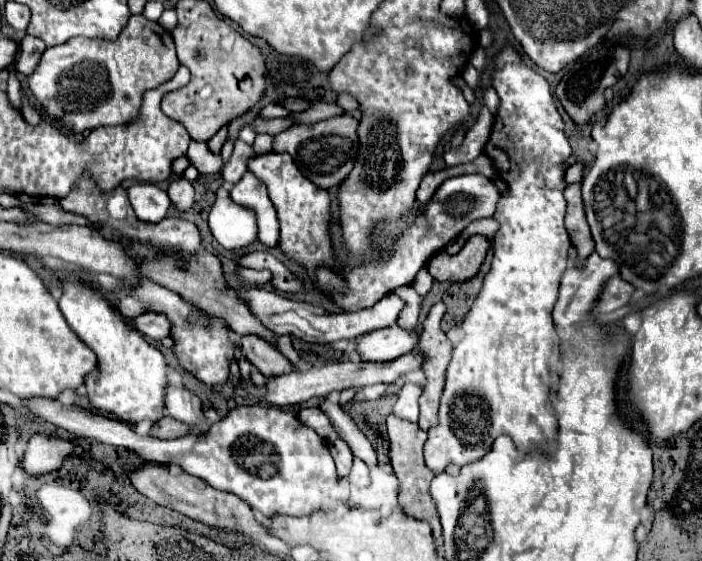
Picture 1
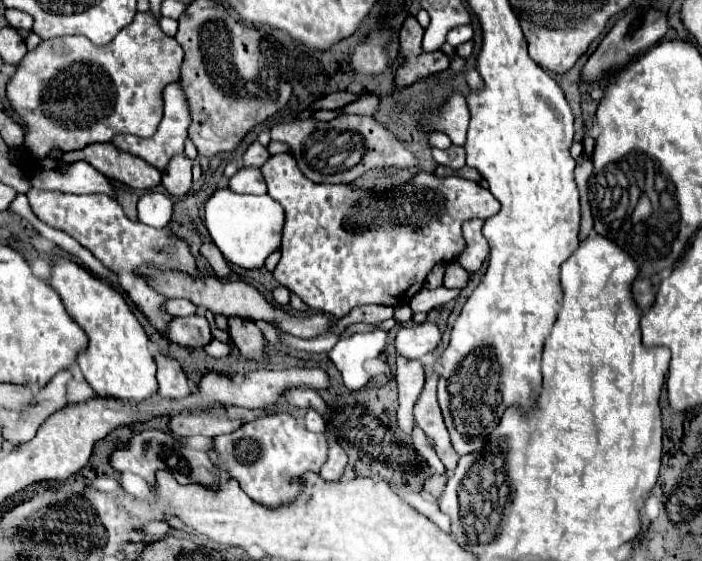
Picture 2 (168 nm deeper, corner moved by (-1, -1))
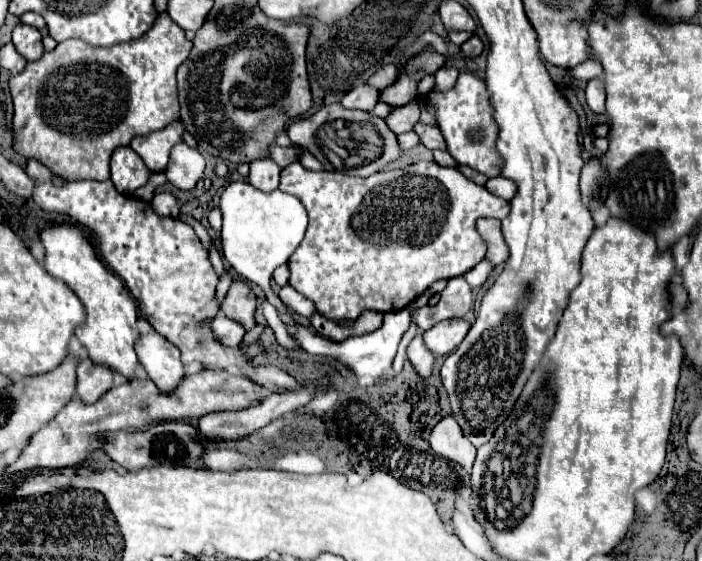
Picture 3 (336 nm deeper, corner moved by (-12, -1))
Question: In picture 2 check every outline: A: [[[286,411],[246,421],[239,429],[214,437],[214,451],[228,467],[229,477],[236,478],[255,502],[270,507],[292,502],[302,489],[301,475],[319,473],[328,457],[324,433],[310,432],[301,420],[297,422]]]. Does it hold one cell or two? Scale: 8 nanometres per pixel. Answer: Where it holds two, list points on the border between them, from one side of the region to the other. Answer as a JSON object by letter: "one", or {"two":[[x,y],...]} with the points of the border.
{"A":"one"}

